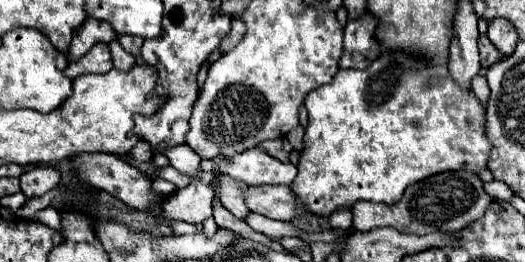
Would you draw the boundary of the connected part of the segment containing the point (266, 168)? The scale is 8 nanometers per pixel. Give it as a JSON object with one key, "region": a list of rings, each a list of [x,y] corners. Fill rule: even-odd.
{"region":[[[260,148],[240,152],[232,160],[224,160],[220,165],[216,165],[211,160],[202,160],[200,166],[205,172],[214,171],[216,167],[220,168],[222,174],[228,174],[250,186],[290,184],[298,172],[296,166],[292,166],[290,162],[280,162]]]}

